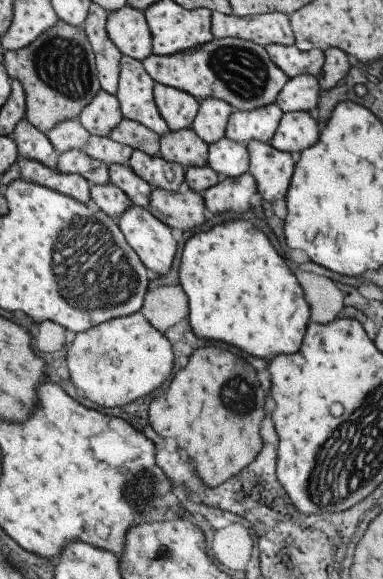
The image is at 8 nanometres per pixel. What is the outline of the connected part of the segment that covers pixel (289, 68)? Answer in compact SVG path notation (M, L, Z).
M270 44L265 48L271 60L289 78L300 74L317 76L325 62L325 52L321 49L304 51L298 49L296 45L287 46L278 44Z

